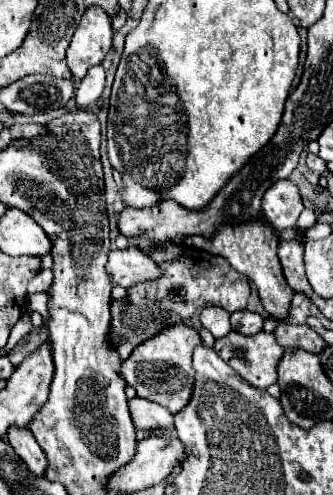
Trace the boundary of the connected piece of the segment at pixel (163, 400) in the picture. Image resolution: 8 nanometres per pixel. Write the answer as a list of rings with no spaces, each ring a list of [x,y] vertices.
[[[174,325],[172,329],[166,329],[164,333],[152,337],[152,341],[136,347],[128,361],[122,363],[122,377],[128,385],[138,389],[138,397],[164,405],[170,413],[178,413],[180,409],[184,409],[184,405],[188,405],[194,393],[192,389],[196,369],[192,365],[192,353],[198,345],[202,345],[202,339],[196,329],[188,325]]]

